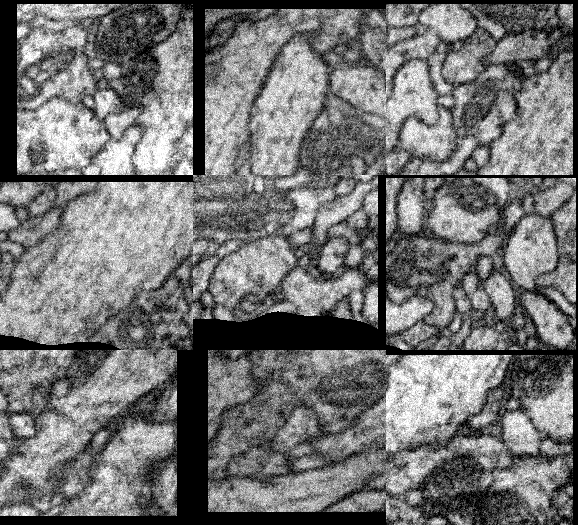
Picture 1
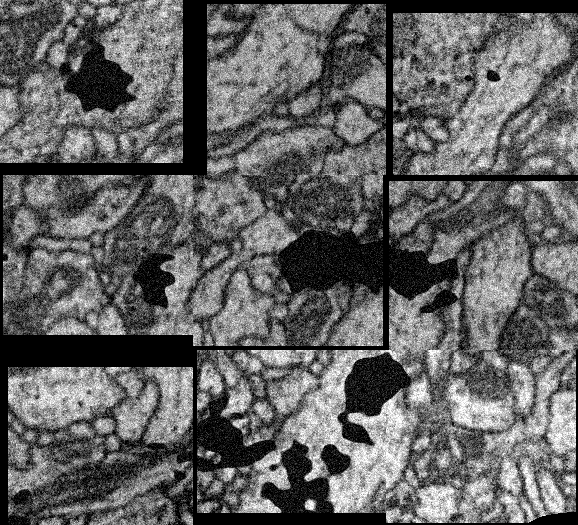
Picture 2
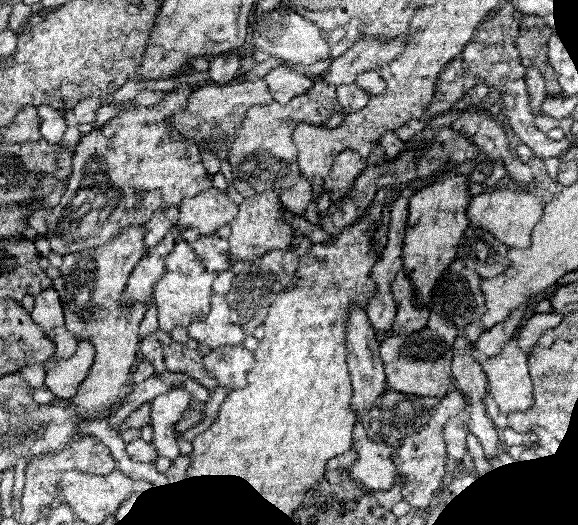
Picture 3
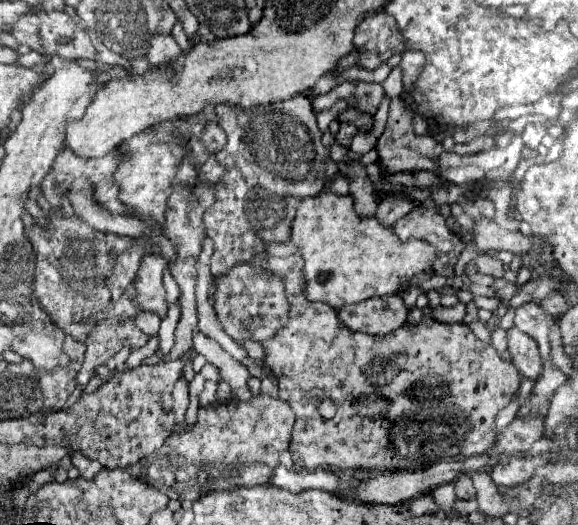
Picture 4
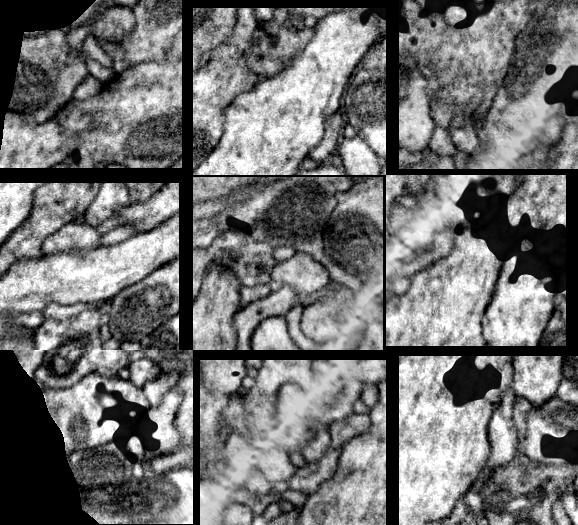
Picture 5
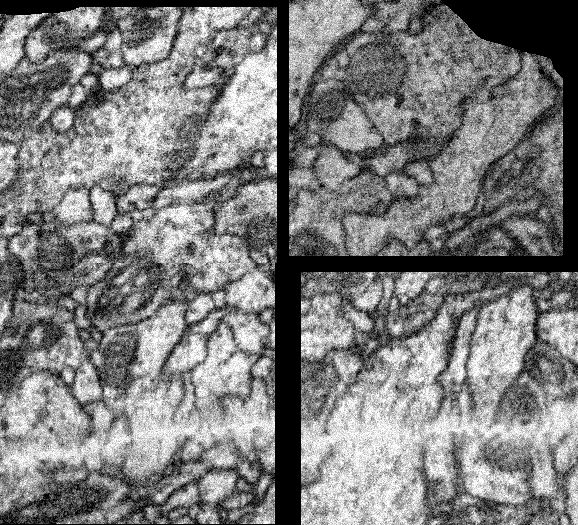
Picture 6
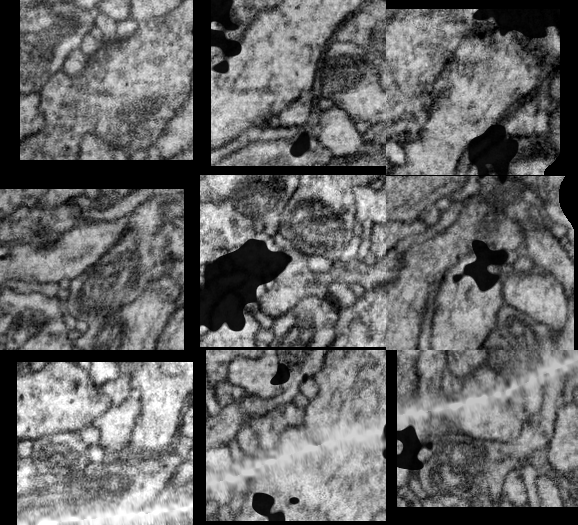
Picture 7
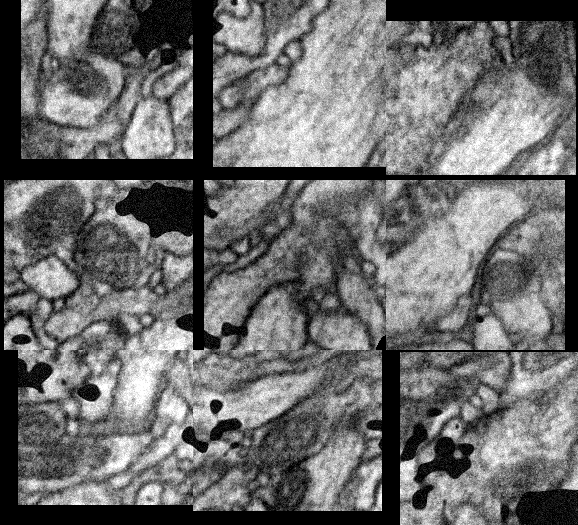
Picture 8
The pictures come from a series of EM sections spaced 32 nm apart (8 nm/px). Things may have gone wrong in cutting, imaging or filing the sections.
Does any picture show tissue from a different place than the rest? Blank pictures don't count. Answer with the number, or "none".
4

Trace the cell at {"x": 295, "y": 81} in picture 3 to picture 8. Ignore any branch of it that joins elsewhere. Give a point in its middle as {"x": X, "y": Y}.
{"x": 492, "y": 342}

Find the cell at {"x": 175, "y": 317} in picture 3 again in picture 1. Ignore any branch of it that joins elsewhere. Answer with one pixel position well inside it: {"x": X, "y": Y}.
{"x": 414, "y": 96}

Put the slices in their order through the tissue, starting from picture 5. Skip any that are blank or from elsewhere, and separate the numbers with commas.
5, 1, 8, 7, 2, 6, 3

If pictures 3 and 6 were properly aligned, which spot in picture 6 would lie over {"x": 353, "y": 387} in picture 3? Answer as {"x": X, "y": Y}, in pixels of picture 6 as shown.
{"x": 426, "y": 490}

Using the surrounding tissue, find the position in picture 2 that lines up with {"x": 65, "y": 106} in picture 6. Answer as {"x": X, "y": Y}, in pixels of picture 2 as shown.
{"x": 60, "y": 46}

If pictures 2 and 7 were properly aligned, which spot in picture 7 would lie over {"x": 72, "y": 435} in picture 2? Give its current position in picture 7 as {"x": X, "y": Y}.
{"x": 54, "y": 444}

